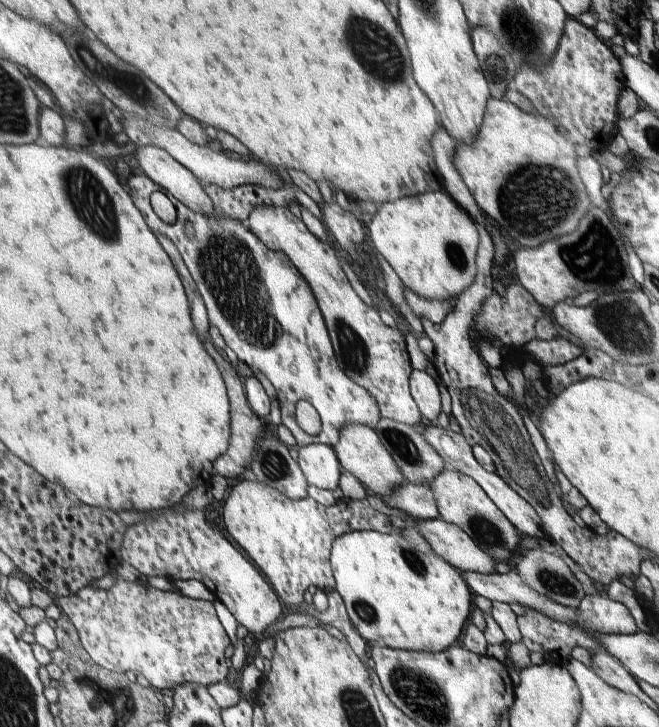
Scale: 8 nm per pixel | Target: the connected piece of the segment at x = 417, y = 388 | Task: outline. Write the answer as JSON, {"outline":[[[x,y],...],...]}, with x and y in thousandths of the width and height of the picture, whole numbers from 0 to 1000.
{"outline":[[[628,508],[624,520],[625,543],[639,563],[643,579],[649,583],[663,583],[669,567],[666,525],[660,524],[649,510]]]}

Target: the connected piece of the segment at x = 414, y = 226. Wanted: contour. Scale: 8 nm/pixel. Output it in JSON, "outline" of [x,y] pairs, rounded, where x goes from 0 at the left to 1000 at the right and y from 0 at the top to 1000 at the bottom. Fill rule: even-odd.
{"outline":[[[680,264],[621,267],[580,283],[555,320],[571,349],[586,356],[615,396],[642,411],[687,414],[724,382],[727,319],[718,300]]]}

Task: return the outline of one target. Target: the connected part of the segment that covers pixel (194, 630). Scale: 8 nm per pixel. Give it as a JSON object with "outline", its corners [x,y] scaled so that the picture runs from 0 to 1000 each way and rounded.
{"outline":[[[170,787],[176,802],[159,812],[149,807],[131,807],[109,820],[85,824],[93,842],[114,861],[123,884],[135,904],[155,919],[170,924],[194,924],[215,927],[229,944],[259,953],[278,938],[296,938],[319,942],[346,930],[346,911],[340,905],[340,893],[351,884],[337,864],[323,828],[290,824],[267,809],[243,814],[223,803],[215,814],[215,803],[185,796],[178,787]]]}

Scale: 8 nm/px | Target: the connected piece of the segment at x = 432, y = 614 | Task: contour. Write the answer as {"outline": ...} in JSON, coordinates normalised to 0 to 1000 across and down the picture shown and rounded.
{"outline":[[[534,730],[505,746],[504,766],[508,810],[522,827],[534,861],[558,886],[580,883],[593,893],[671,897],[698,880],[701,861],[716,836],[716,812],[701,787],[662,761],[618,744],[605,732]]]}

